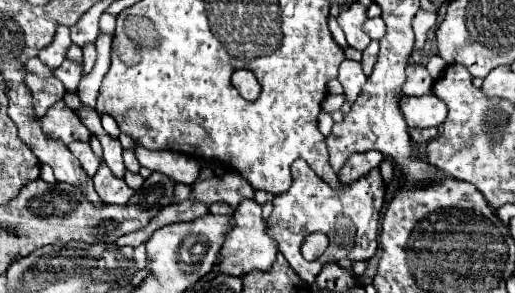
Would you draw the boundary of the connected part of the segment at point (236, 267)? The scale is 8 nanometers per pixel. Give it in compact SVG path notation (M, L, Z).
M245 199L237 205L235 213L235 227L225 235L225 241L221 245L221 251L217 255L217 265L223 275L231 277L243 277L251 271L267 271L271 269L275 255L277 255L277 243L267 235L267 225L261 217L261 205L257 205L253 199Z

